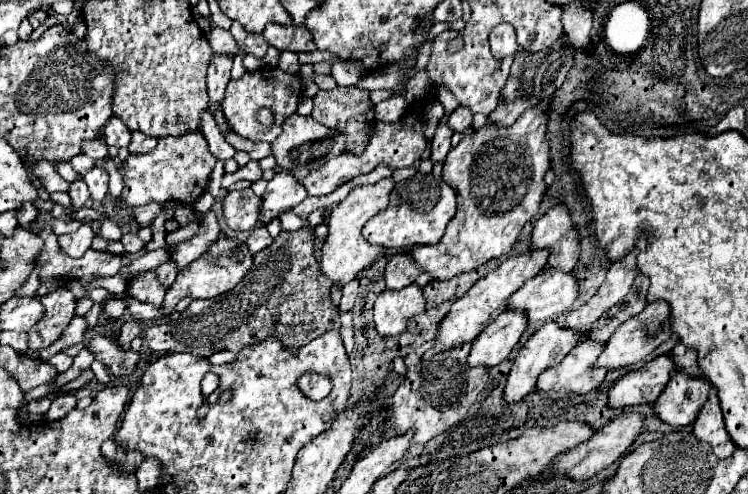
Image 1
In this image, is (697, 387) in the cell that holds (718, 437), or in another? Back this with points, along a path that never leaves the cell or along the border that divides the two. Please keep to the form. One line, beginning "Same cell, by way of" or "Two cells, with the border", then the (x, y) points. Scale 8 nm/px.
Two cells, with the border (694, 422), (698, 418), (698, 413), (700, 413), (700, 411), (702, 410), (704, 403), (706, 403), (706, 401), (708, 400), (711, 390), (714, 389)

